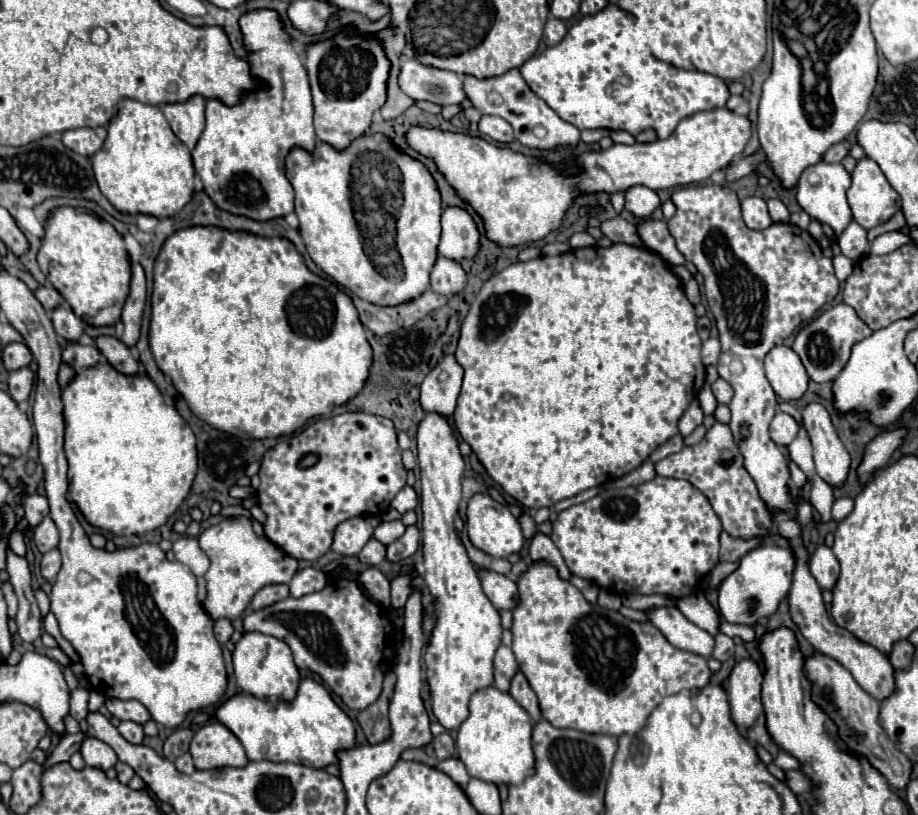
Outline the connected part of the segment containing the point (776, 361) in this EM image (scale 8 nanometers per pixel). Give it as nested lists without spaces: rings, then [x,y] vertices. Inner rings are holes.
[[[777,345],[765,357],[765,375],[773,387],[773,391],[783,401],[795,401],[803,397],[809,385],[809,377],[805,373],[803,363],[791,347]]]

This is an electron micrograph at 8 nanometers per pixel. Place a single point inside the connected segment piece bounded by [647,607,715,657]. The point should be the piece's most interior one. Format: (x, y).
(676, 629)

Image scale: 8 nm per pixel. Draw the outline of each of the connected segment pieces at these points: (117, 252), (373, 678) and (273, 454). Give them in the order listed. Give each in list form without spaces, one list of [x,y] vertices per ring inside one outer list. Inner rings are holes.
[[[57,207],[51,211],[37,263],[81,321],[103,327],[121,317],[131,281],[131,263],[123,237],[97,213],[85,207]]]
[[[337,579],[323,591],[293,599],[287,597],[243,617],[245,631],[259,631],[283,639],[293,651],[295,665],[317,673],[341,701],[355,711],[377,701],[385,671],[389,671],[391,635],[387,613],[373,603],[357,581]]]
[[[357,411],[319,419],[307,425],[299,435],[283,439],[271,447],[261,459],[259,477],[259,507],[267,515],[267,521],[263,523],[265,537],[293,559],[317,561],[331,549],[333,533],[339,523],[363,513],[377,515],[387,511],[393,497],[405,487],[407,471],[401,463],[401,449],[397,445],[393,421]]]

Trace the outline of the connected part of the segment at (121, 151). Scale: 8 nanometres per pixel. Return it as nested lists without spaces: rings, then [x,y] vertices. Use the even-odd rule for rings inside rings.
[[[121,99],[107,127],[103,147],[91,157],[101,193],[121,213],[171,217],[193,195],[195,169],[191,151],[173,135],[163,111],[135,99]]]

